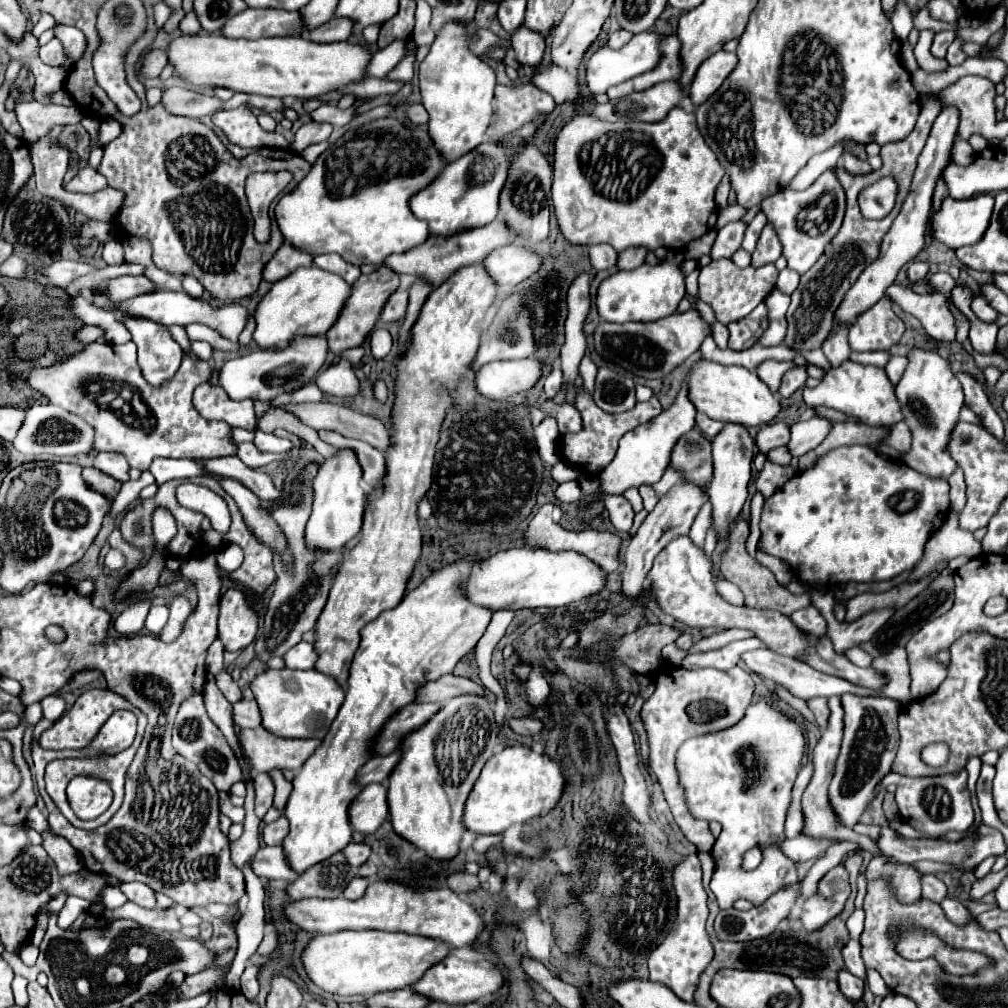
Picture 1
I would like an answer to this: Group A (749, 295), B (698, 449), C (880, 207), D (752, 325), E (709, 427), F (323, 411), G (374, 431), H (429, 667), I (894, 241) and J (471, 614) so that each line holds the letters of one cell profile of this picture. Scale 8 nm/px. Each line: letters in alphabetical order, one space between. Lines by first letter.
A
B
C
D
E
F G
H J
I

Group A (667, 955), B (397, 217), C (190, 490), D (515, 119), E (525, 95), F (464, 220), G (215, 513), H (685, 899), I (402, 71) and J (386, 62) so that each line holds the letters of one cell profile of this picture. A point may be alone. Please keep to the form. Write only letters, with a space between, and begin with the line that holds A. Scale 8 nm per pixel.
A H
B
C G
D E
F
I
J

